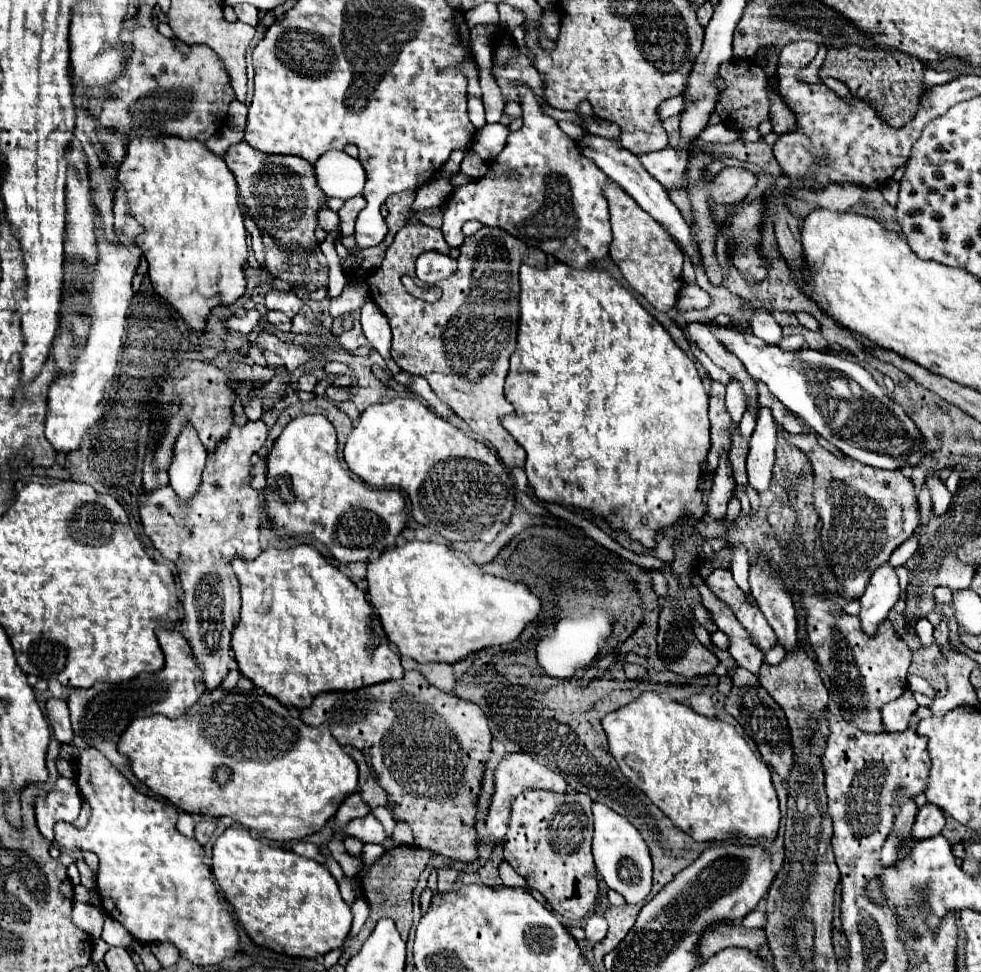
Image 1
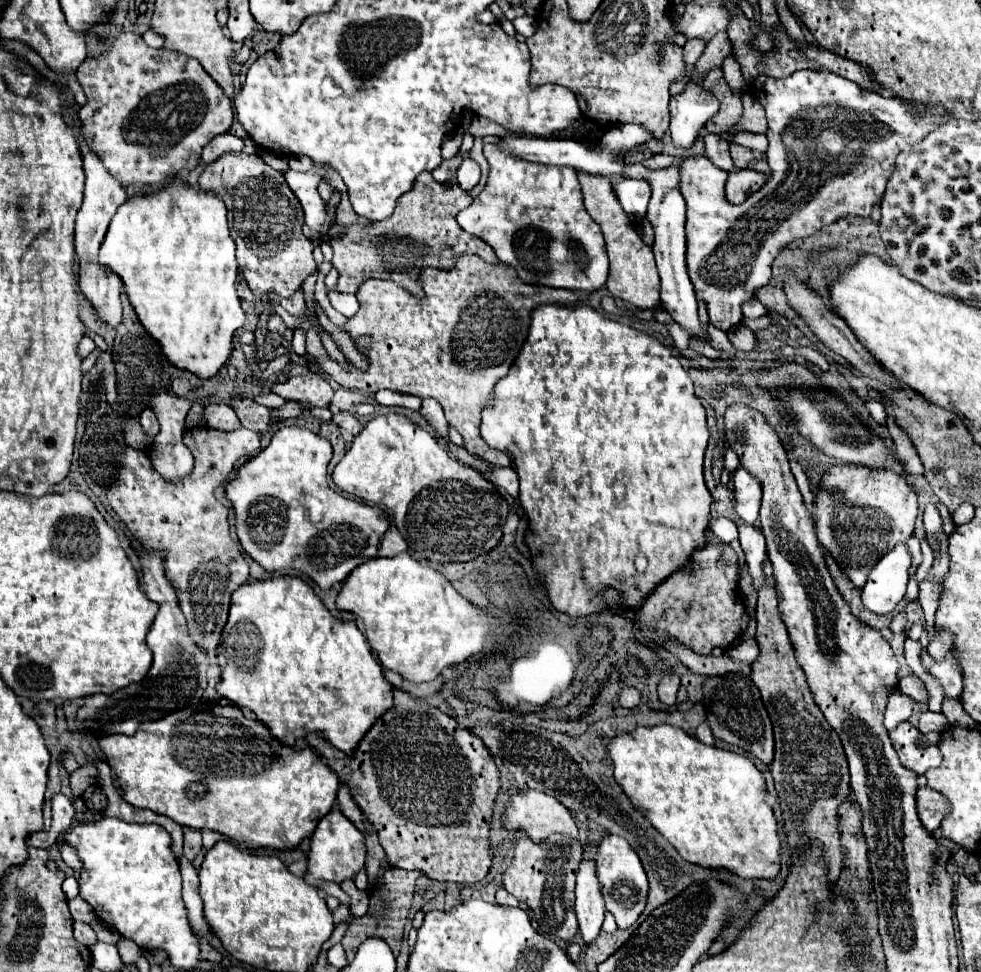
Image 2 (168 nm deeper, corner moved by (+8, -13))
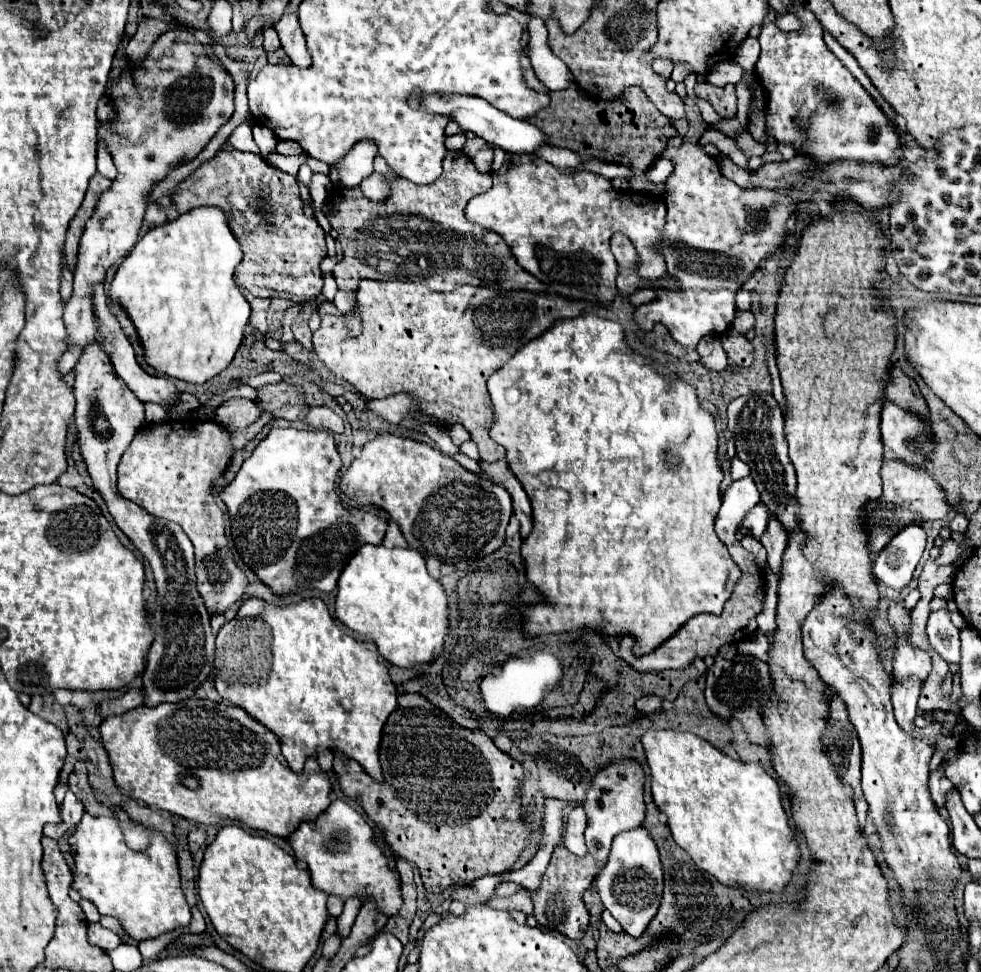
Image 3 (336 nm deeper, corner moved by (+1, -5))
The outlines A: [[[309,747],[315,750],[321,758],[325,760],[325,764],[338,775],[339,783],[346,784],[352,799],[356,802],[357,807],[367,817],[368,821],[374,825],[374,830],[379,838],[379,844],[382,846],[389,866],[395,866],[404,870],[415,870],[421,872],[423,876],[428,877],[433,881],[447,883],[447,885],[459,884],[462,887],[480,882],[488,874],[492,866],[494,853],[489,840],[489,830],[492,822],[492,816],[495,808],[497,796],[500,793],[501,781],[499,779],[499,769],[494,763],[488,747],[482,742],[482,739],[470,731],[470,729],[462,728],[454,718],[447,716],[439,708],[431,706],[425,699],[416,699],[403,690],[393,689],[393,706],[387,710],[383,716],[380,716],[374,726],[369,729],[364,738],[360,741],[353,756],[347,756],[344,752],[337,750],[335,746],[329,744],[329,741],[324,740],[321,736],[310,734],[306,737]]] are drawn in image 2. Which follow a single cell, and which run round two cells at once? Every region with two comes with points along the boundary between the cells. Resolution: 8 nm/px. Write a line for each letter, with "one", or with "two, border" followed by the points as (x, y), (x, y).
A: one

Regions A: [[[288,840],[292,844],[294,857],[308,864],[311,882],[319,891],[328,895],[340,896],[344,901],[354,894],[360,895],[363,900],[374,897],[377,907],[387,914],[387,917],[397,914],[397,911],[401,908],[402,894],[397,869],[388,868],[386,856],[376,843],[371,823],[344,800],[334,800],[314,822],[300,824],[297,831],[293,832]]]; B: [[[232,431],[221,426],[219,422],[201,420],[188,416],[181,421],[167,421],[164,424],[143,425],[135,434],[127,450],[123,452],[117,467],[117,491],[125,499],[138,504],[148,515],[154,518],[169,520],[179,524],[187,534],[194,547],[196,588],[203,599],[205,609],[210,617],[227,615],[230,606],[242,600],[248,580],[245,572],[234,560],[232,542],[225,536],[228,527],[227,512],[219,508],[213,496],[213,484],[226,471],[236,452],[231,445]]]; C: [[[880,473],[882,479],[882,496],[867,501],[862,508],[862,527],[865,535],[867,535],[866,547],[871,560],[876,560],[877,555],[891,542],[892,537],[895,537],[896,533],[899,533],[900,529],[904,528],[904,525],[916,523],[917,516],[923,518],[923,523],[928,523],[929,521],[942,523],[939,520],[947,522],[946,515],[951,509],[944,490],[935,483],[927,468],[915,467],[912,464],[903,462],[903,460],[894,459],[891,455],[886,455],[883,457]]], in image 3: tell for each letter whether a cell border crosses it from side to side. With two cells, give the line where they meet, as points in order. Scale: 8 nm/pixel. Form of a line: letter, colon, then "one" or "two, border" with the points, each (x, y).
A: one
B: one
C: one

